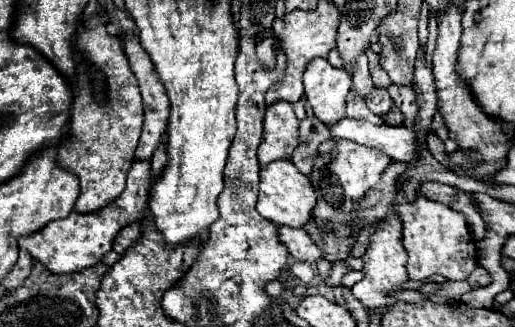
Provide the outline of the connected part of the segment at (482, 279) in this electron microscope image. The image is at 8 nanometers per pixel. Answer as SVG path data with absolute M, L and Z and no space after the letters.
M476 266L474 268L474 272L468 276L468 280L466 280L472 288L478 288L478 286L488 286L490 282L492 282L492 278L490 278L490 274L488 274L488 270L486 268L482 268L482 266Z

